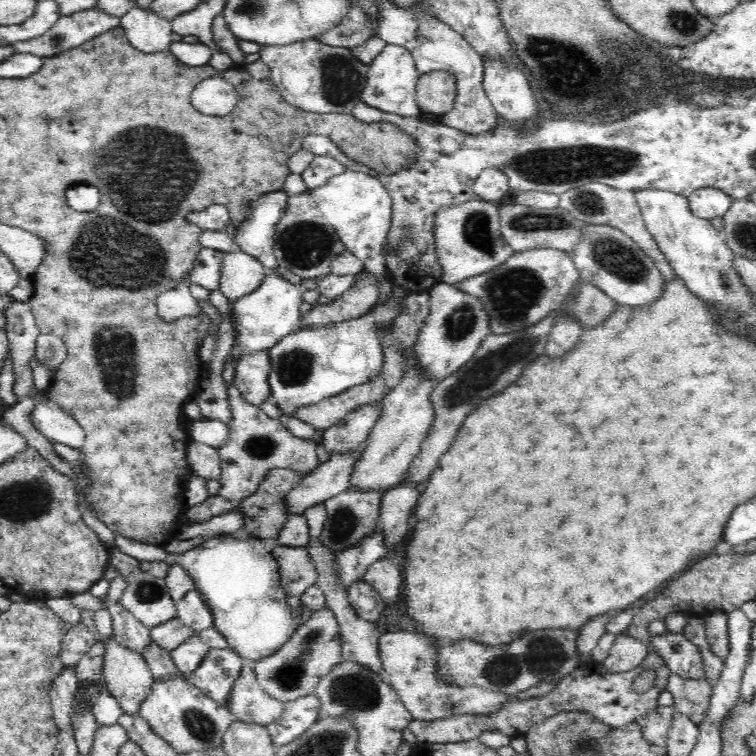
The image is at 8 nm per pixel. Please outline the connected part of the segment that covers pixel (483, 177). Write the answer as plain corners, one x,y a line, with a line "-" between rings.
500,167
485,168
475,180
474,197
488,201
504,201
511,196
508,175

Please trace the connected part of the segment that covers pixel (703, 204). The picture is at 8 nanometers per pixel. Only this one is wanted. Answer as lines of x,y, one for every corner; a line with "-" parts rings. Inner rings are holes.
699,188
688,196
690,213
700,219
724,217
733,201
725,192
715,188

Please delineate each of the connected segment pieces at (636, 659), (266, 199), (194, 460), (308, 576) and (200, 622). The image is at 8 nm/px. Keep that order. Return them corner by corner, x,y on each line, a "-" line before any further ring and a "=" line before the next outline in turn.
620,633
615,638
608,658
601,662
601,666
608,672
628,672
641,664
647,655
647,648
648,646
637,638
=
286,191
268,192
253,202
249,218
236,230
236,249
250,254
268,270
279,267
275,254
278,222
288,209
=
190,440
185,452
186,462
191,475
204,480
219,479
220,466
217,449
213,446
=
274,546
270,551
279,574
279,583
287,596
302,596
302,593
318,580
318,569
306,548
=
198,589
190,590
175,602
177,617
199,633
214,625
213,612

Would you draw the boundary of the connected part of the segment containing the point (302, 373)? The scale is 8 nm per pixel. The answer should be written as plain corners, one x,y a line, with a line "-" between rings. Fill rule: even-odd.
393,285
391,295
362,316
318,325
318,328
301,328
276,342
268,351
271,364
269,381
271,400
282,415
289,416
289,412
299,406
316,404
384,375
383,339
385,333
394,332
396,318
404,314
404,300
410,292
402,285

